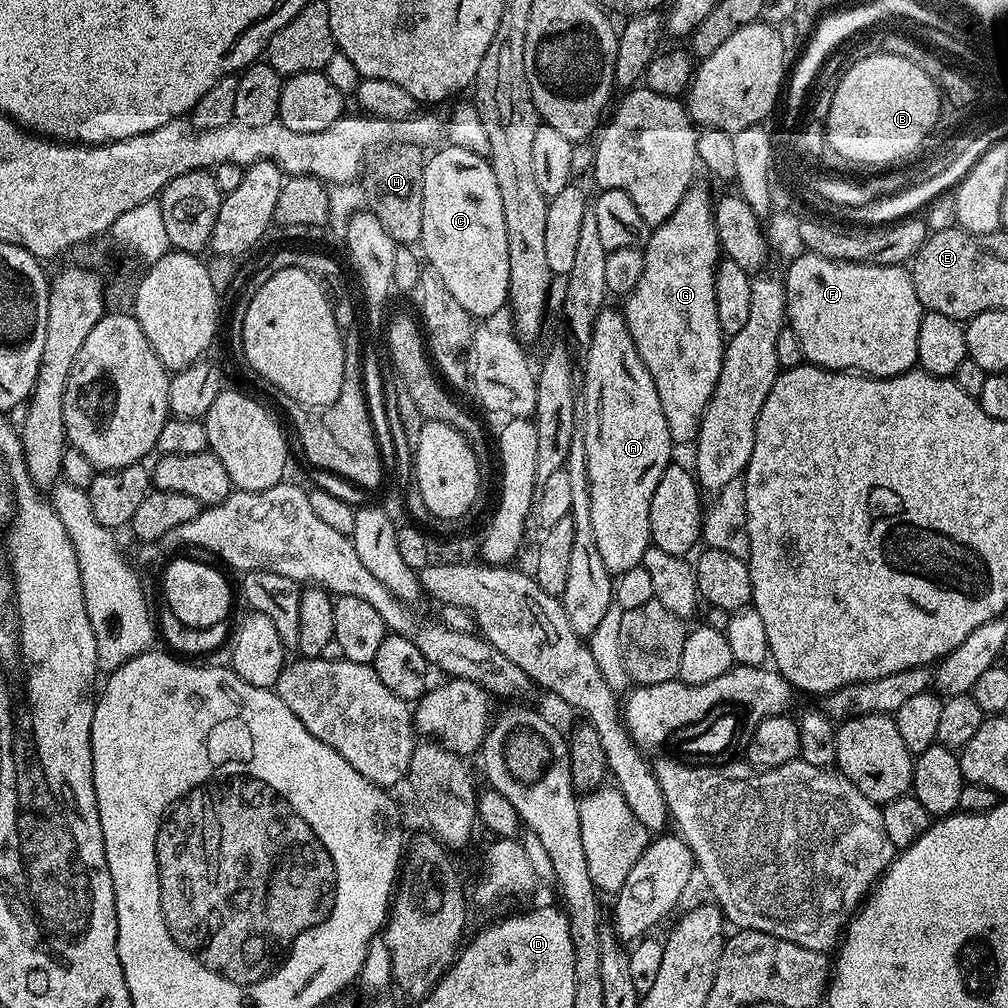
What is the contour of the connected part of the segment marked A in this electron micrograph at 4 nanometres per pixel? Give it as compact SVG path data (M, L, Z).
M611 306L601 311L593 326L593 338L586 349L588 357L582 368L582 431L584 433L586 466L590 482L590 518L594 526L594 542L598 542L598 551L606 570L619 574L634 566L643 564L646 550L652 544L650 534L650 498L669 464L673 463L672 448L674 441L670 426L666 426L666 414L662 414L662 401L646 370L646 362L630 338L630 330L624 321L623 311L616 312Z

